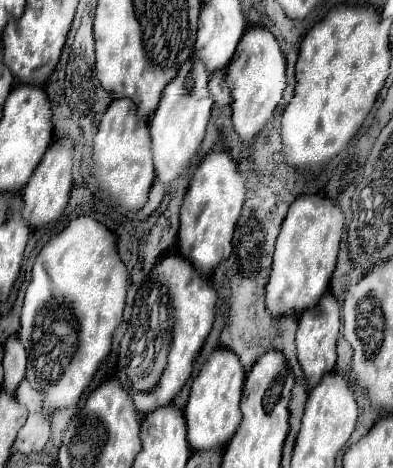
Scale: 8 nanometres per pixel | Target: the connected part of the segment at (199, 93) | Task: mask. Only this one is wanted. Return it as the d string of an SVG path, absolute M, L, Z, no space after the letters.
M197 55L189 57L187 63L179 67L177 77L165 87L163 97L159 101L157 111L151 117L151 143L153 143L153 161L155 161L155 173L161 183L171 183L179 175L183 175L189 167L189 161L197 153L205 127L211 115L213 99L207 89L209 73L205 69L205 63L199 61Z

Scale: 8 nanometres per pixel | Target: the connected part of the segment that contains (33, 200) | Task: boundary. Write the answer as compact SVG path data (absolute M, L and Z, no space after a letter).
M57 139L49 145L47 153L43 155L41 163L37 165L37 169L33 171L31 179L27 181L25 189L23 189L23 217L31 227L41 227L47 225L49 221L57 219L67 201L69 201L69 193L71 193L71 161L73 161L73 147L75 143L71 139Z

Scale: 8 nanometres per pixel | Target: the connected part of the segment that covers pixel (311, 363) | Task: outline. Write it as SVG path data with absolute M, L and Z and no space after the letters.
M325 293L319 301L319 311L303 311L301 313L299 329L297 329L297 359L305 373L307 385L311 389L313 389L313 385L317 385L317 381L325 373L331 373L335 367L335 359L337 359L335 345L337 345L337 335L341 329L339 311L341 311L341 305L337 303L337 299L331 293Z

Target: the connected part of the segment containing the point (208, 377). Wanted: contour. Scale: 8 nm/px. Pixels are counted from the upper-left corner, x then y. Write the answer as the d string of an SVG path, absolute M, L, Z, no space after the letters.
M215 349L193 379L189 401L185 407L187 439L193 449L205 451L213 447L225 447L241 423L239 399L243 391L245 369L239 357L231 349Z

